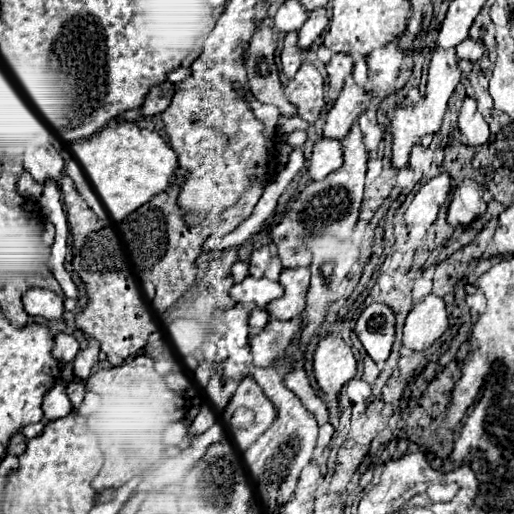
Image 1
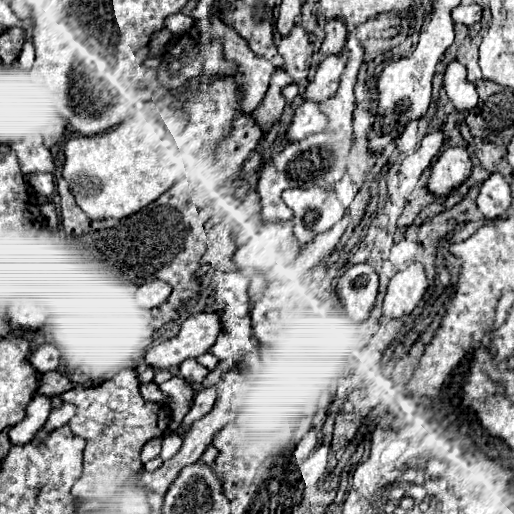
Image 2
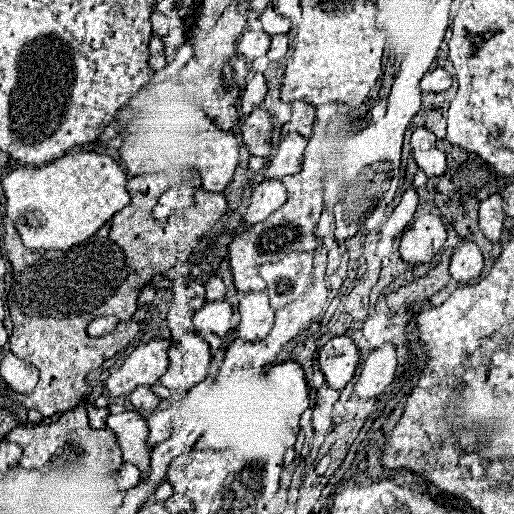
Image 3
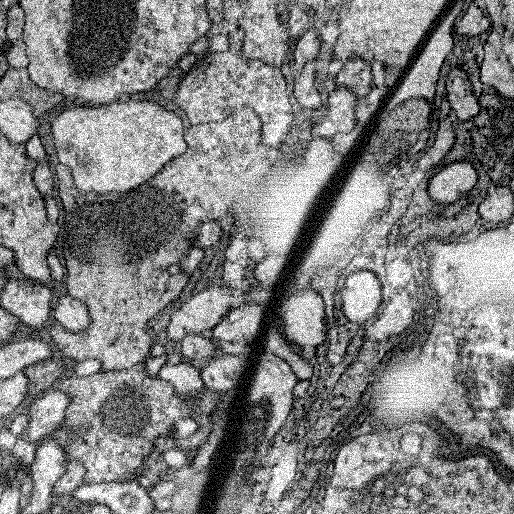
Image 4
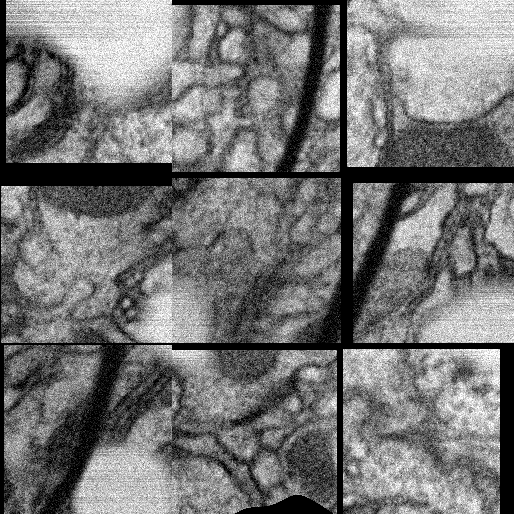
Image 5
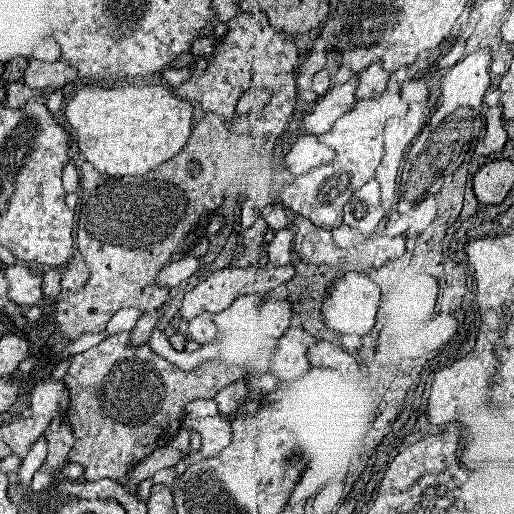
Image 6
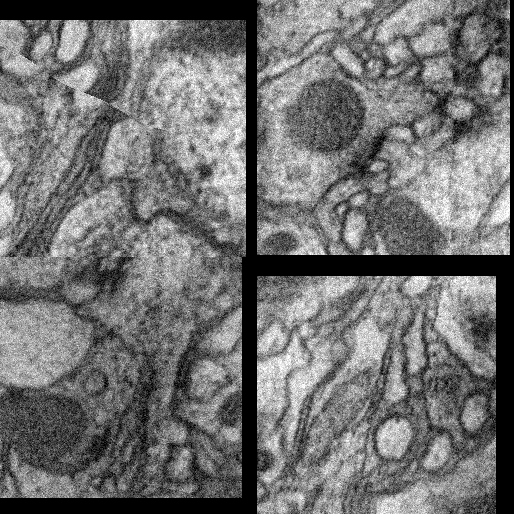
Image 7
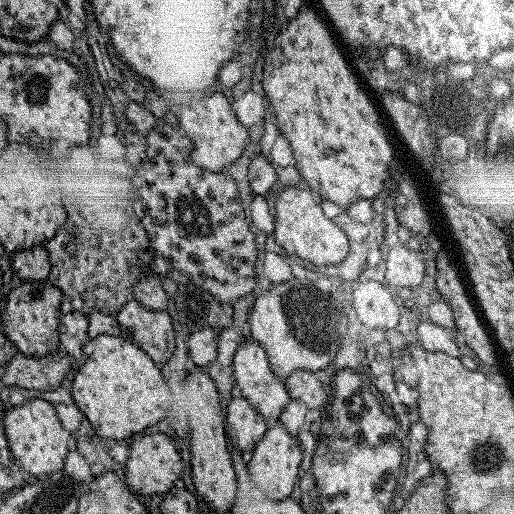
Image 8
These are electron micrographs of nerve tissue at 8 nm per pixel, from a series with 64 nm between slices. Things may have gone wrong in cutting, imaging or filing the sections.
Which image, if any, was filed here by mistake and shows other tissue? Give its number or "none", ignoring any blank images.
8

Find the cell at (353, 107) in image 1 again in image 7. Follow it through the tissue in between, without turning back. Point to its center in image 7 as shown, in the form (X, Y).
(223, 338)

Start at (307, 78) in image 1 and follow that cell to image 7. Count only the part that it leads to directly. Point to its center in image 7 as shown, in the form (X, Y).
(223, 302)

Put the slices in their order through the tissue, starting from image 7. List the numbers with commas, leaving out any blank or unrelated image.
7, 6, 5, 4, 3, 2, 1

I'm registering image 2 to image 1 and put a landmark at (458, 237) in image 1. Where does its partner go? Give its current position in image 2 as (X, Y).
(442, 202)

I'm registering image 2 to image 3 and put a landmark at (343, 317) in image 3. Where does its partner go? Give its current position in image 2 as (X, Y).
(367, 245)

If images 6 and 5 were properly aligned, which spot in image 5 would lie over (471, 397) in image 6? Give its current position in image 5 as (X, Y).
(373, 370)

